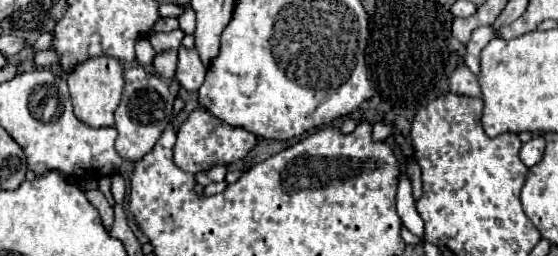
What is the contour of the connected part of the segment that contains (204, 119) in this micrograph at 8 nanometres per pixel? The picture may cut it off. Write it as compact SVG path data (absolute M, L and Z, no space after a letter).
M198 108L198 110L190 112L190 116L182 122L182 126L176 132L174 162L190 174L206 172L212 166L218 166L218 164L226 166L234 160L244 158L256 146L256 140L258 140L256 134L252 134L244 128L232 128L232 126L224 124L222 120L218 120L210 110Z

